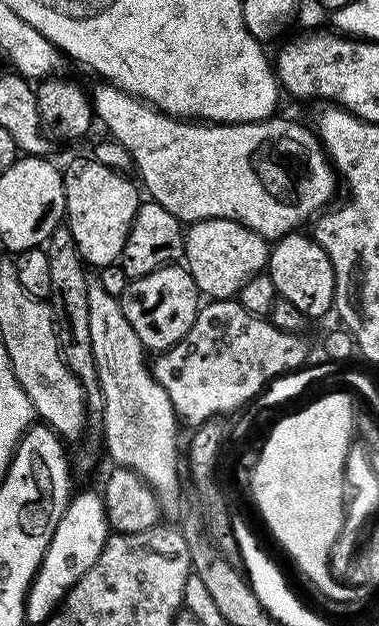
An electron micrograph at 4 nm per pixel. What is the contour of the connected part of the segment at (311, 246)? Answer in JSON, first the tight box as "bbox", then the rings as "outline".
{"bbox":[266,231,336,319],"outline":[[[293,231],[279,237],[269,248],[266,272],[274,283],[277,298],[298,307],[302,315],[316,319],[333,312],[336,303],[334,263],[330,263],[330,255],[326,255],[326,251],[322,251],[320,244],[307,232]]]}

